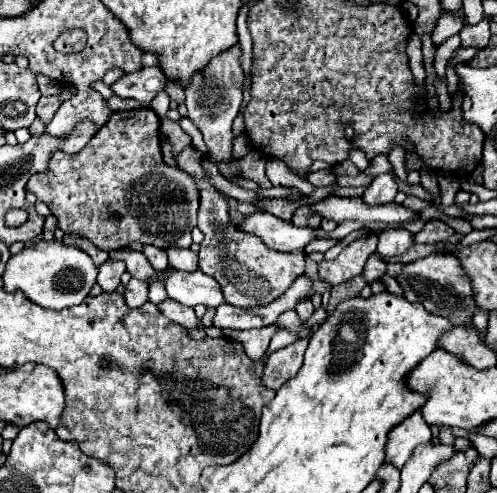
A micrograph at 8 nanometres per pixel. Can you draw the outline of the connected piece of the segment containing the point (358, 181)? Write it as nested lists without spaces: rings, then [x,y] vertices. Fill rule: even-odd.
[[[358,174],[358,176],[338,176],[336,184],[338,186],[368,186],[374,180],[374,176]]]

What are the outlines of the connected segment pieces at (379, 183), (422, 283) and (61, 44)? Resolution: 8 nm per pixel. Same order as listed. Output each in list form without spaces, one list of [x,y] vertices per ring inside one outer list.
[[[380,174],[376,180],[366,188],[364,202],[368,204],[388,204],[394,202],[394,196],[398,194],[398,186],[390,174]]]
[[[430,254],[426,258],[404,264],[396,280],[402,286],[404,298],[408,302],[420,302],[428,312],[434,312],[452,320],[454,326],[466,324],[470,316],[476,312],[472,284],[454,254]]]
[[[76,28],[76,30],[66,30],[64,34],[60,34],[60,38],[56,38],[56,42],[54,42],[54,48],[56,48],[58,52],[72,54],[72,52],[84,50],[84,42],[86,42],[84,30]]]

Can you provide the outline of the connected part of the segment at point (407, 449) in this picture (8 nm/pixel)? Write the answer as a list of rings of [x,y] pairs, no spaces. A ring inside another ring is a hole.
[[[414,412],[410,418],[400,422],[396,428],[390,430],[388,444],[386,444],[386,464],[396,466],[398,470],[408,462],[414,446],[428,444],[432,440],[430,426],[424,422],[420,412]]]

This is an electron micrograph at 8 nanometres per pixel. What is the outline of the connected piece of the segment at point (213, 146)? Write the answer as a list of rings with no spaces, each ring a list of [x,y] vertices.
[[[236,44],[230,50],[226,50],[224,54],[212,58],[212,62],[204,68],[204,72],[194,74],[190,86],[186,88],[188,118],[202,132],[204,144],[210,152],[210,162],[218,166],[218,172],[226,180],[242,178],[240,168],[230,164],[234,160],[234,156],[232,156],[232,140],[234,140],[232,122],[242,104],[242,82],[244,82],[244,74],[240,68],[240,46]]]

